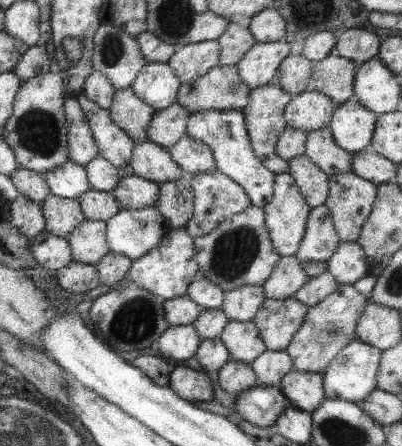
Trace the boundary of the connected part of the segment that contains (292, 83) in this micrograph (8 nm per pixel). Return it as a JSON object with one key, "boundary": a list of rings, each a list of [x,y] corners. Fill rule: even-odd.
{"boundary":[[[286,57],[275,73],[275,84],[284,92],[294,96],[303,93],[311,77],[312,62],[304,57]]]}

